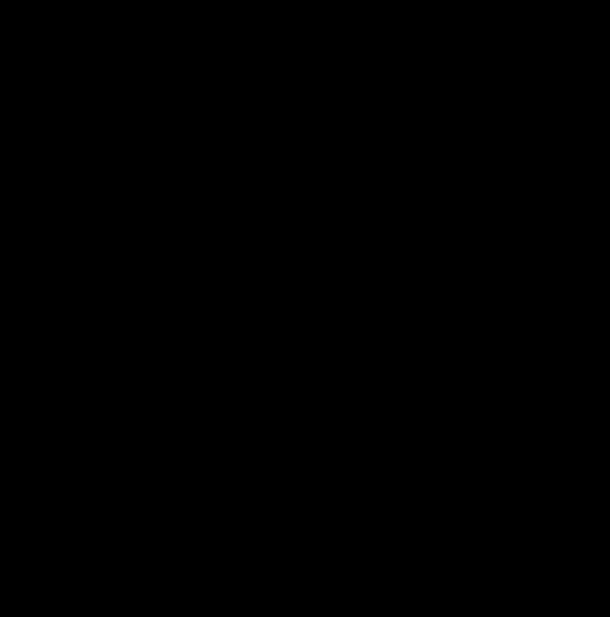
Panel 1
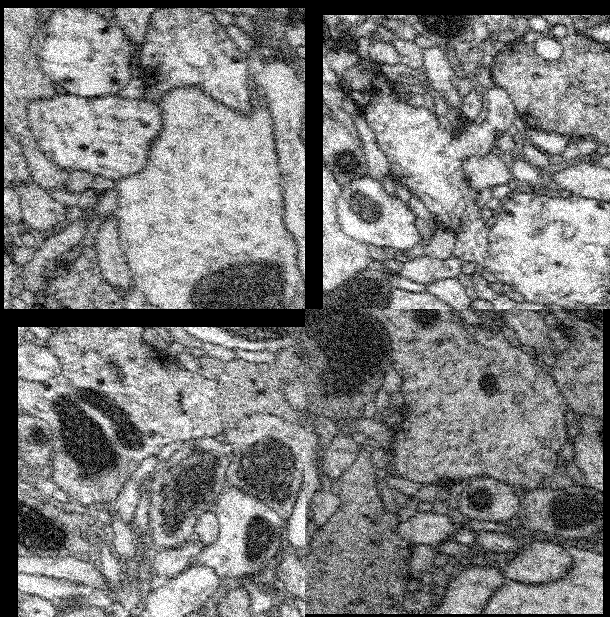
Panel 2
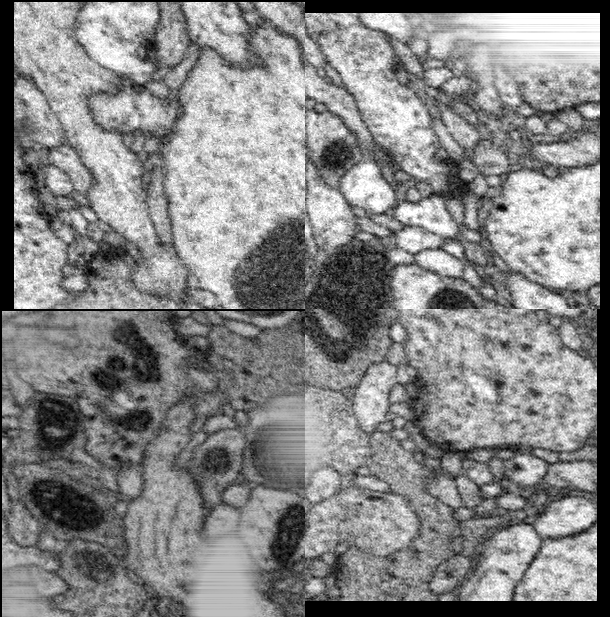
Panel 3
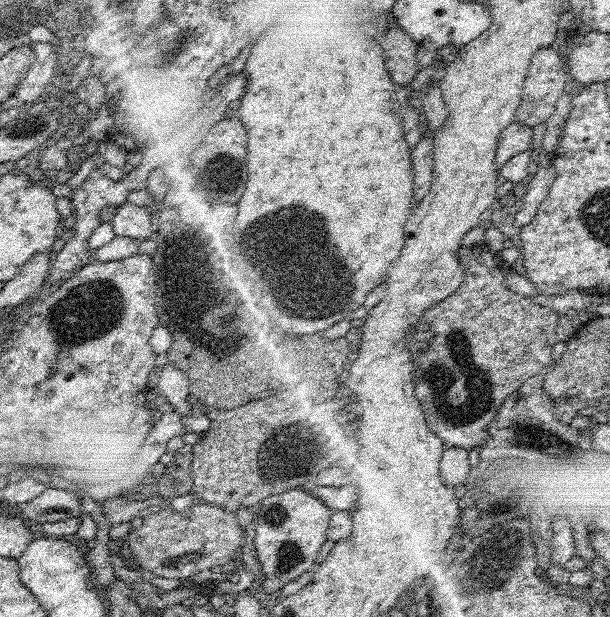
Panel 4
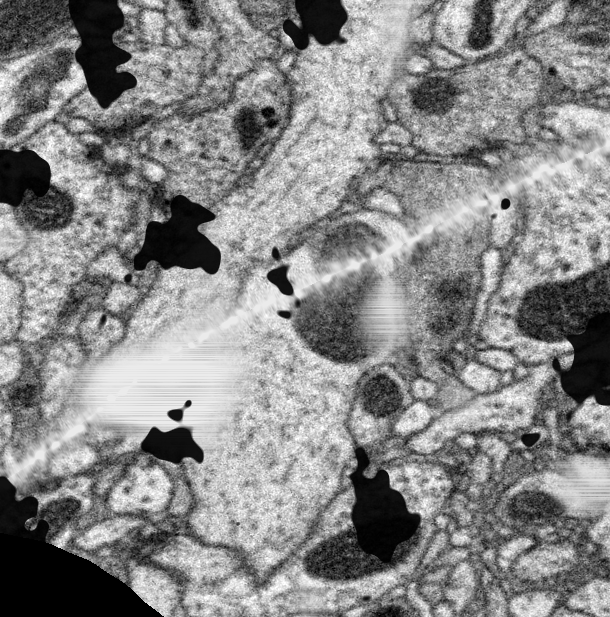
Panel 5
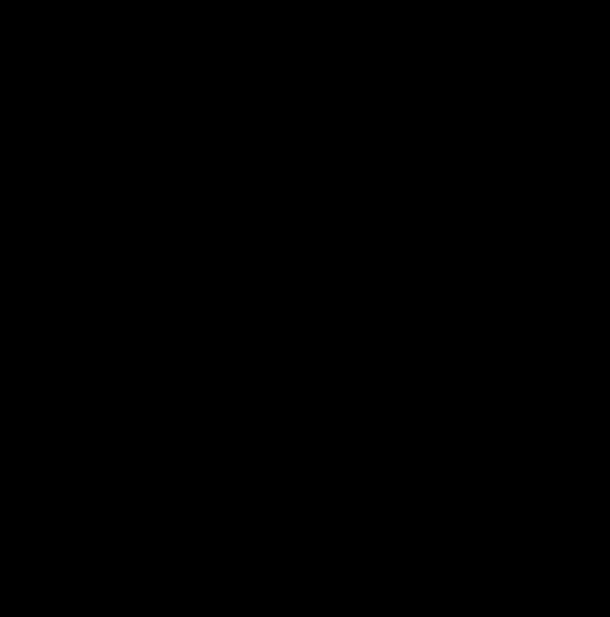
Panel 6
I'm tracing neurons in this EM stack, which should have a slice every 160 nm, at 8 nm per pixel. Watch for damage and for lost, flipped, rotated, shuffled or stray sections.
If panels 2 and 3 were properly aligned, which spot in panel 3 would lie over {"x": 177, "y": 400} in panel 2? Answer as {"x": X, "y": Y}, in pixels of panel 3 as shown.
{"x": 188, "y": 378}

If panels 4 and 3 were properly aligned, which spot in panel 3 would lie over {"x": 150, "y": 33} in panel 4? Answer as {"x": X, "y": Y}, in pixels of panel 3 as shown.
{"x": 401, "y": 36}

